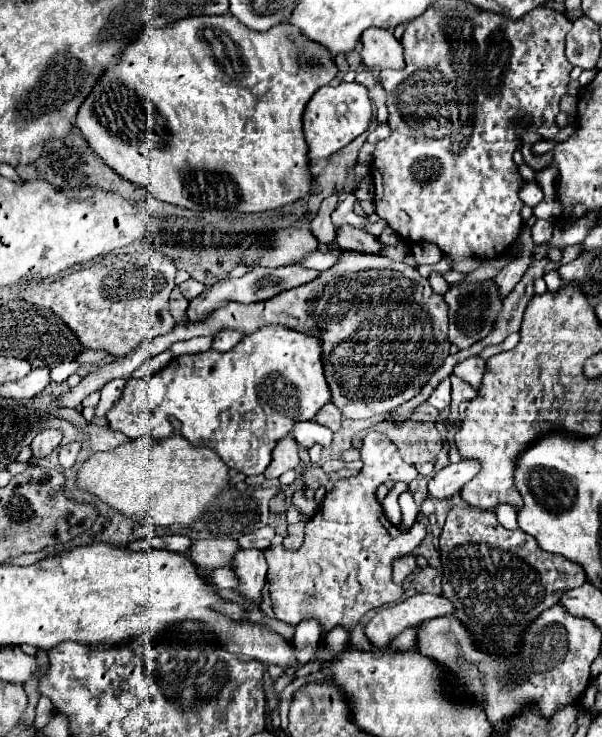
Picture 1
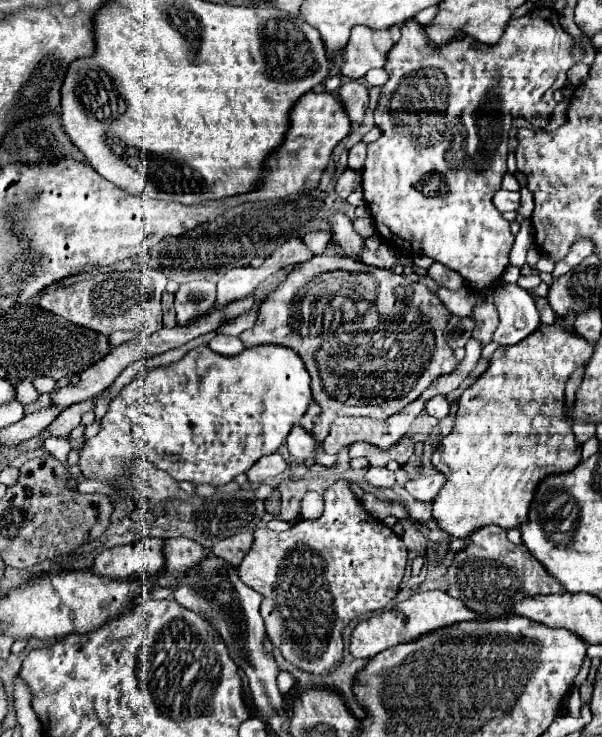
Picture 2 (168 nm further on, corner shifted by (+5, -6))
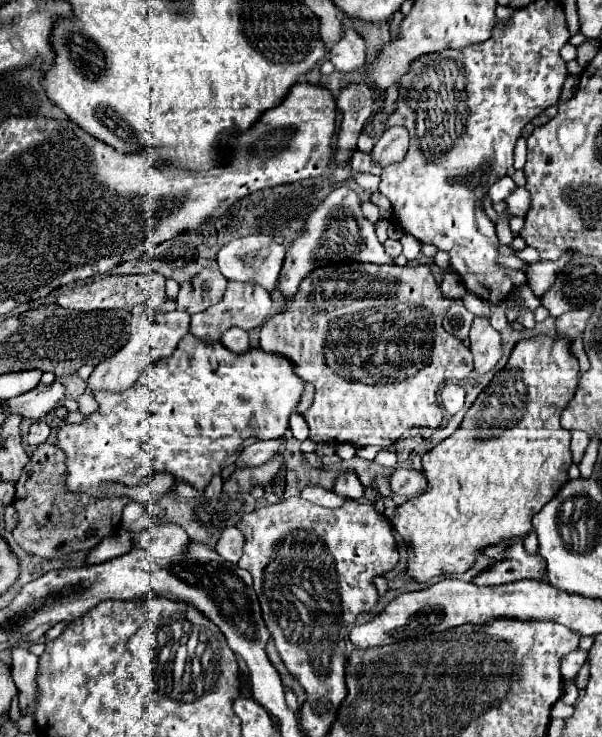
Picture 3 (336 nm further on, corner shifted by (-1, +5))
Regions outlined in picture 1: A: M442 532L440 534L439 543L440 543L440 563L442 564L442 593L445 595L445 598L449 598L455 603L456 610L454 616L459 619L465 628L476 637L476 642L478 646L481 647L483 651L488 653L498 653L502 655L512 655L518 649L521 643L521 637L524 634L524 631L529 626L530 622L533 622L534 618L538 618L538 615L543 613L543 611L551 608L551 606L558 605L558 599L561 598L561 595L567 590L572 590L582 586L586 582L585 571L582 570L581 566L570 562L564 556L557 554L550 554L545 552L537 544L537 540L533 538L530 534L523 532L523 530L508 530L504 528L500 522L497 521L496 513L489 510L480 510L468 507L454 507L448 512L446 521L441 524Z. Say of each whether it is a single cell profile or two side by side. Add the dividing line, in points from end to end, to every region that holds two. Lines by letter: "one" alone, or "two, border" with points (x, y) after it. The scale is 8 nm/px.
A: one

